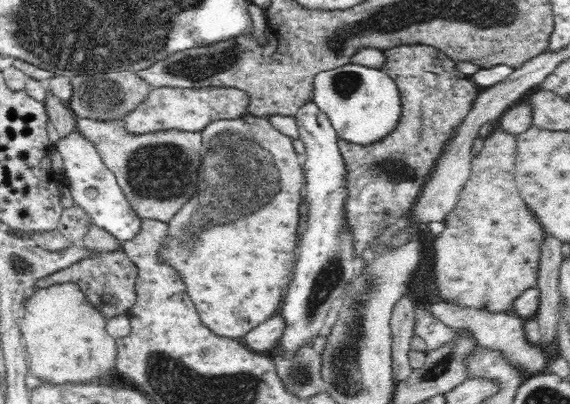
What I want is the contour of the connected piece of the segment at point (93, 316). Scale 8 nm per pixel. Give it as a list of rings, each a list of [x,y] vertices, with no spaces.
[[[65,281],[65,284],[55,284],[47,288],[39,288],[24,301],[24,313],[18,323],[24,350],[28,361],[30,385],[35,382],[49,381],[49,383],[77,383],[97,381],[103,376],[115,371],[117,360],[117,341],[106,331],[107,317],[89,303],[87,295],[73,281]]]

